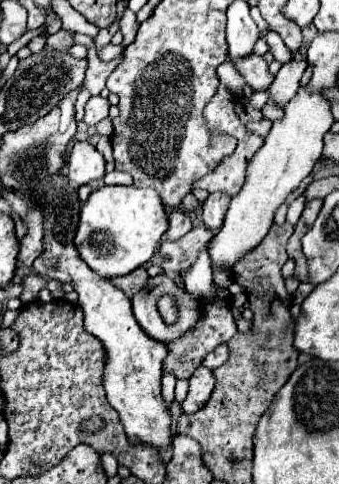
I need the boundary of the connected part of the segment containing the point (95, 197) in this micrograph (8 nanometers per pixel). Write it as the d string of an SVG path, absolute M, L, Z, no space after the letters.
M102 185L94 189L80 209L74 247L80 259L102 277L120 277L142 267L154 255L168 227L164 205L154 189Z

